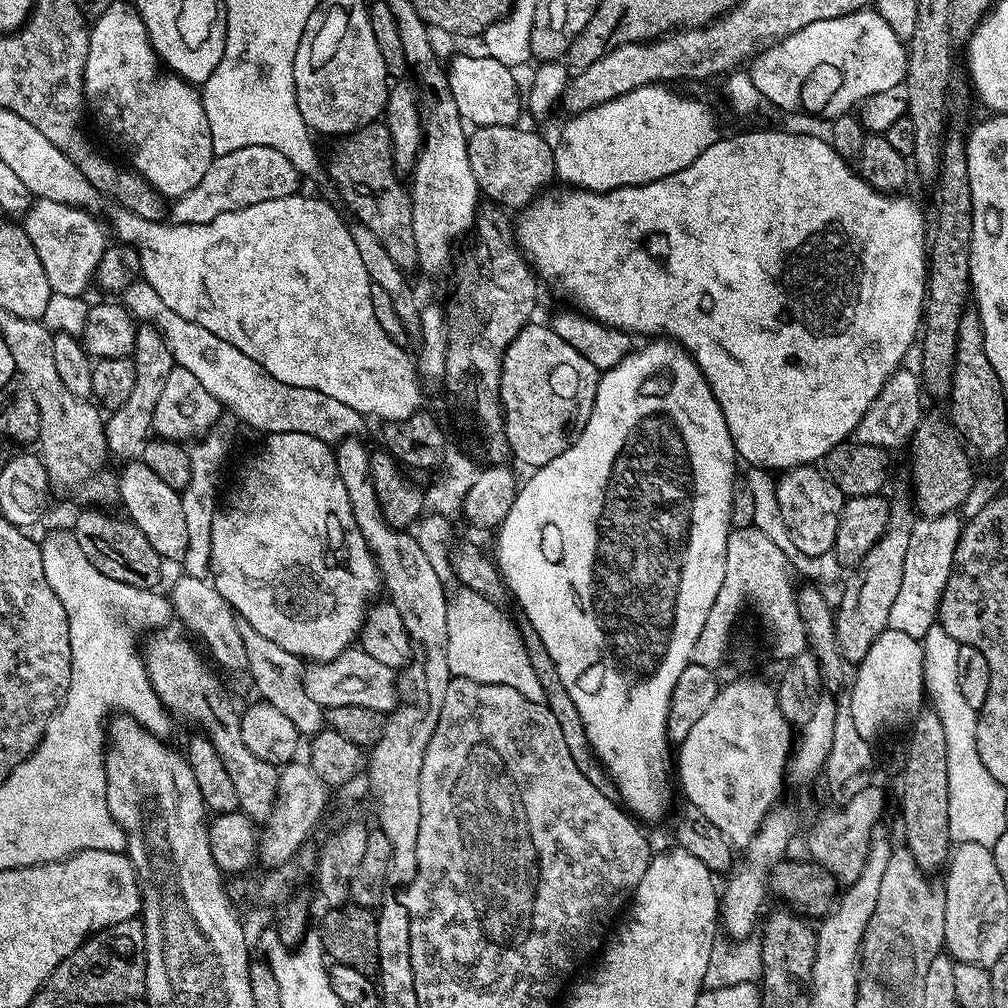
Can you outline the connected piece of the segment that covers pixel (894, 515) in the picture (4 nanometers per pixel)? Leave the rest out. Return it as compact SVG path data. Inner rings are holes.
M907 495L905 496L900 496L897 500L891 501L888 528L874 542L874 546L871 546L869 552L859 564L851 569L852 577L849 578L848 585L845 586L844 593L840 596L840 605L836 604L834 608L836 641L840 647L840 654L852 666L859 664L862 658L866 658L866 650L870 650L870 646L874 646L874 638L878 638L878 634L882 634L888 627L890 606L893 605L894 598L897 597L898 590L901 589L906 550L909 549L910 532L918 519L917 513L914 511L913 501Z

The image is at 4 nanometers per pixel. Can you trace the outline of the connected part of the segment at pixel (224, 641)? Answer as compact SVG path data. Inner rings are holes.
M180 574L170 591L172 611L177 621L181 620L202 643L208 647L207 655L217 660L224 668L236 672L247 669L246 648L242 646L242 634L238 634L238 617L232 607L218 594L211 579L202 576Z

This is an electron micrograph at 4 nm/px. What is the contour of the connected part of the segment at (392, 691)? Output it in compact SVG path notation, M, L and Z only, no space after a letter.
M358 646L333 660L309 663L303 673L306 694L310 694L310 698L325 710L334 706L365 706L371 712L387 714L398 706L400 700L395 669L366 654Z

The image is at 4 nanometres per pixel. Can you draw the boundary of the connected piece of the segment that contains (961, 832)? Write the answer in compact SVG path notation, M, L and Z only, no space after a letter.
M935 622L927 630L922 641L924 646L924 690L931 707L942 718L942 730L946 736L946 778L948 779L948 817L950 818L950 834L956 844L966 842L978 842L991 845L1000 837L1002 825L1000 825L1000 795L1006 792L1005 785L999 784L990 775L990 770L982 766L982 758L978 758L978 746L976 745L976 718L977 709L966 703L962 698L962 690L956 692L956 685L952 684L952 676L958 676L958 660L952 660L952 656L958 656L960 643L946 630Z

